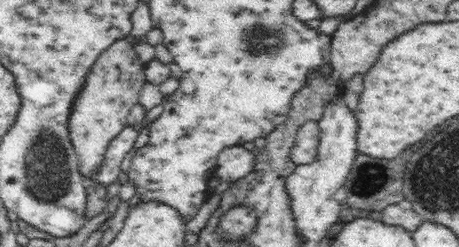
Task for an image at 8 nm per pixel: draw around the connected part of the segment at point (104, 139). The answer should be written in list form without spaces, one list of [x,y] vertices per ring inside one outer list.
[[[125,39],[112,43],[104,50],[86,74],[81,89],[71,103],[67,125],[78,167],[88,183],[102,163],[107,145],[128,126],[128,115],[139,103],[139,92],[146,82],[145,63],[140,61],[132,43]]]

